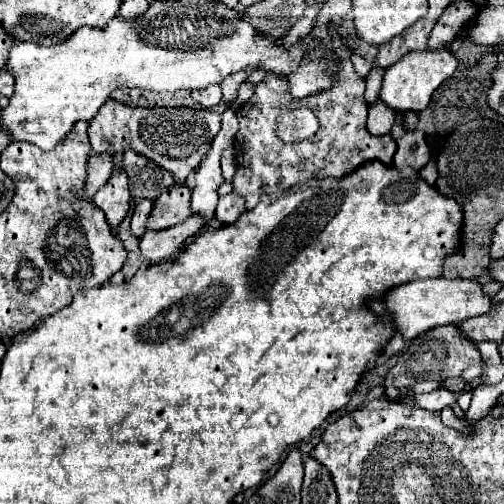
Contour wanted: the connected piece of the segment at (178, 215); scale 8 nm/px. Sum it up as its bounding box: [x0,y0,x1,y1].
[146,183,192,229]

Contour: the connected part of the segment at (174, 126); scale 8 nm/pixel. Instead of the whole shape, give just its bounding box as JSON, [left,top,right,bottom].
[88,101,220,181]

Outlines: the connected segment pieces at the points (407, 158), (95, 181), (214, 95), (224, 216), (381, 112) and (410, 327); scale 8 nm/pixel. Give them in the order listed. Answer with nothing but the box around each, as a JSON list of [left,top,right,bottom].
[[394,129,430,171],[76,155,112,199],[192,85,222,109],[216,193,246,225],[366,101,394,135],[372,279,492,339]]

